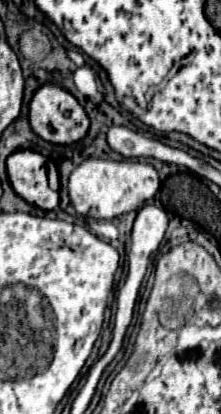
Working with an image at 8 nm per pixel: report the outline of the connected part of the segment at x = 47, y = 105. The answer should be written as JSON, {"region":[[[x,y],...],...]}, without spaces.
{"region":[[[42,85],[30,101],[30,127],[34,129],[34,133],[38,133],[42,139],[50,143],[68,145],[80,141],[88,133],[90,117],[86,115],[84,107],[76,101],[76,97],[66,89],[58,85]]]}

